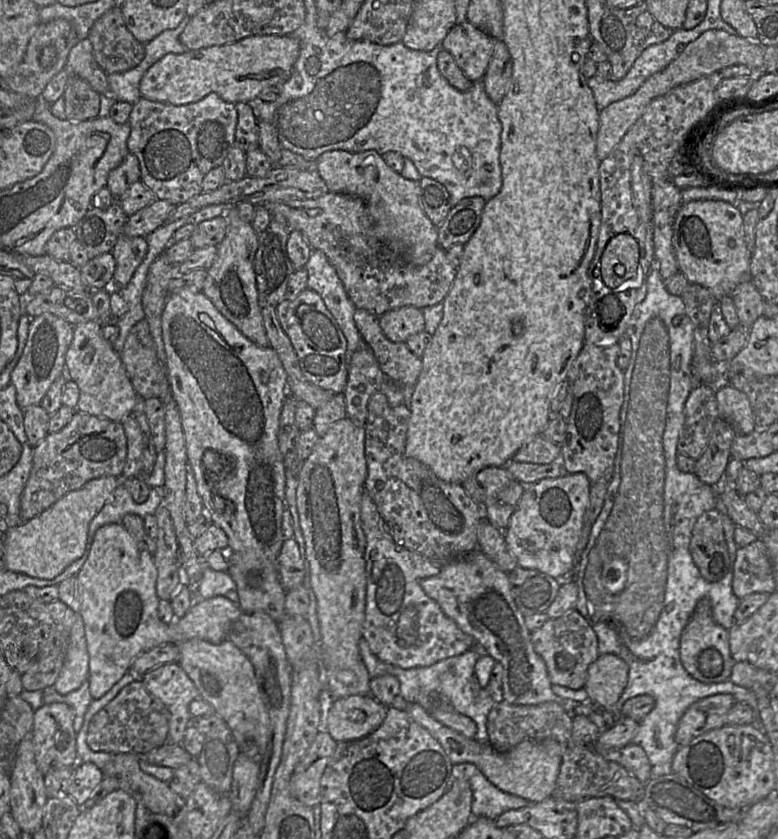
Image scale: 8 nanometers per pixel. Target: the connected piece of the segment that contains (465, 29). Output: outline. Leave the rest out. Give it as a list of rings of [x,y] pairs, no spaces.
[[[466,20],[449,30],[442,46],[452,55],[464,75],[474,82],[483,79],[496,41]]]

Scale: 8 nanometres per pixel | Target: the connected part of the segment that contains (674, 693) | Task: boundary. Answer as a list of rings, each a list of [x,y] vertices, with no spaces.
[[[656,262],[647,277],[646,295],[635,306],[624,336],[630,339],[632,351],[628,367],[624,370],[624,395],[619,415],[613,475],[579,564],[573,568],[573,582],[577,588],[574,610],[592,626],[597,637],[599,655],[614,654],[628,666],[627,682],[618,701],[610,709],[604,710],[615,716],[623,716],[621,709],[628,699],[639,695],[653,697],[654,707],[638,722],[631,743],[643,748],[651,766],[652,777],[659,777],[672,773],[672,761],[679,749],[675,732],[681,716],[691,704],[716,694],[731,694],[736,701],[748,704],[755,712],[758,703],[752,690],[730,680],[703,683],[693,679],[680,661],[680,637],[700,599],[708,598],[711,601],[713,619],[722,628],[728,630],[734,625],[734,613],[740,600],[732,590],[731,560],[734,559],[738,546],[734,540],[736,525],[727,514],[721,514],[730,557],[727,573],[716,582],[706,581],[689,552],[692,528],[702,513],[715,508],[716,489],[701,482],[693,472],[680,471],[676,465],[677,443],[685,419],[685,402],[694,387],[691,372],[693,324],[686,314],[682,297],[667,291]]]

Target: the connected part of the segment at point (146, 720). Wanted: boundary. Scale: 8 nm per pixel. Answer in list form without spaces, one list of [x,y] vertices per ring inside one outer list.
[[[139,678],[124,686],[118,694],[90,720],[86,742],[94,752],[142,755],[168,743],[170,712],[151,695]]]

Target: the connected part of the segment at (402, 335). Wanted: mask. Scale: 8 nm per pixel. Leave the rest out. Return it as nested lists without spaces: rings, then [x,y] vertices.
[[[404,306],[390,310],[378,318],[384,335],[392,342],[406,342],[416,333],[424,330],[422,311],[413,306]]]

